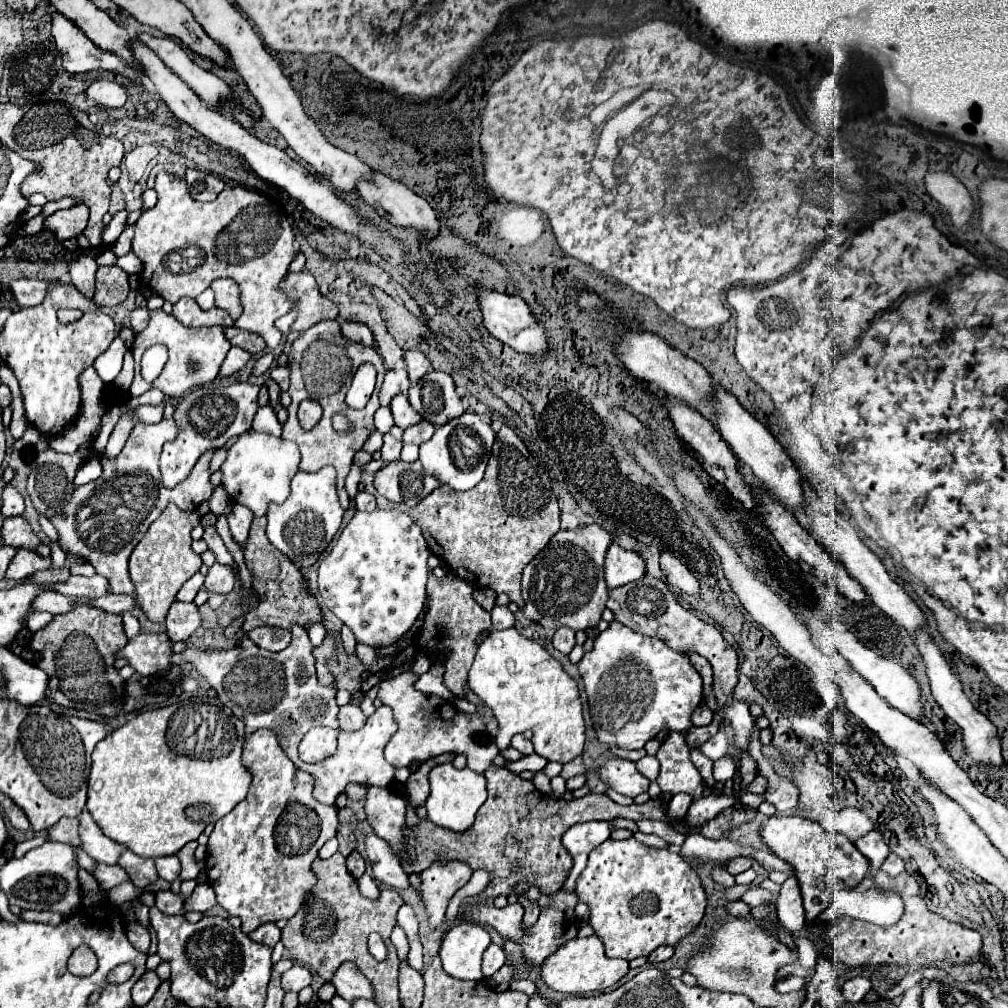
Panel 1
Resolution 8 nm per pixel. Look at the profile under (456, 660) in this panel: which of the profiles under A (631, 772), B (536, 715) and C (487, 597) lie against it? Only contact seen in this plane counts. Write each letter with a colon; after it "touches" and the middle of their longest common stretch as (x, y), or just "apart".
A: apart
B: touches (472, 663)
C: touches (478, 603)

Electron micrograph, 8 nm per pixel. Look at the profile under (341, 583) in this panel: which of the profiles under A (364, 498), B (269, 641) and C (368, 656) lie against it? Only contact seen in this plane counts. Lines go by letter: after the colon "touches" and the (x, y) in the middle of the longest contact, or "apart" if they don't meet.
A: touches (366, 510)
B: apart
C: touches (367, 644)

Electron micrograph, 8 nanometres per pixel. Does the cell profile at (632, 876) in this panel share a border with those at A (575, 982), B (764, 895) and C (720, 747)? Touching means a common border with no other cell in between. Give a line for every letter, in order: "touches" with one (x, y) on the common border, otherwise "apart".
A: touches (605, 953)
B: apart
C: apart

